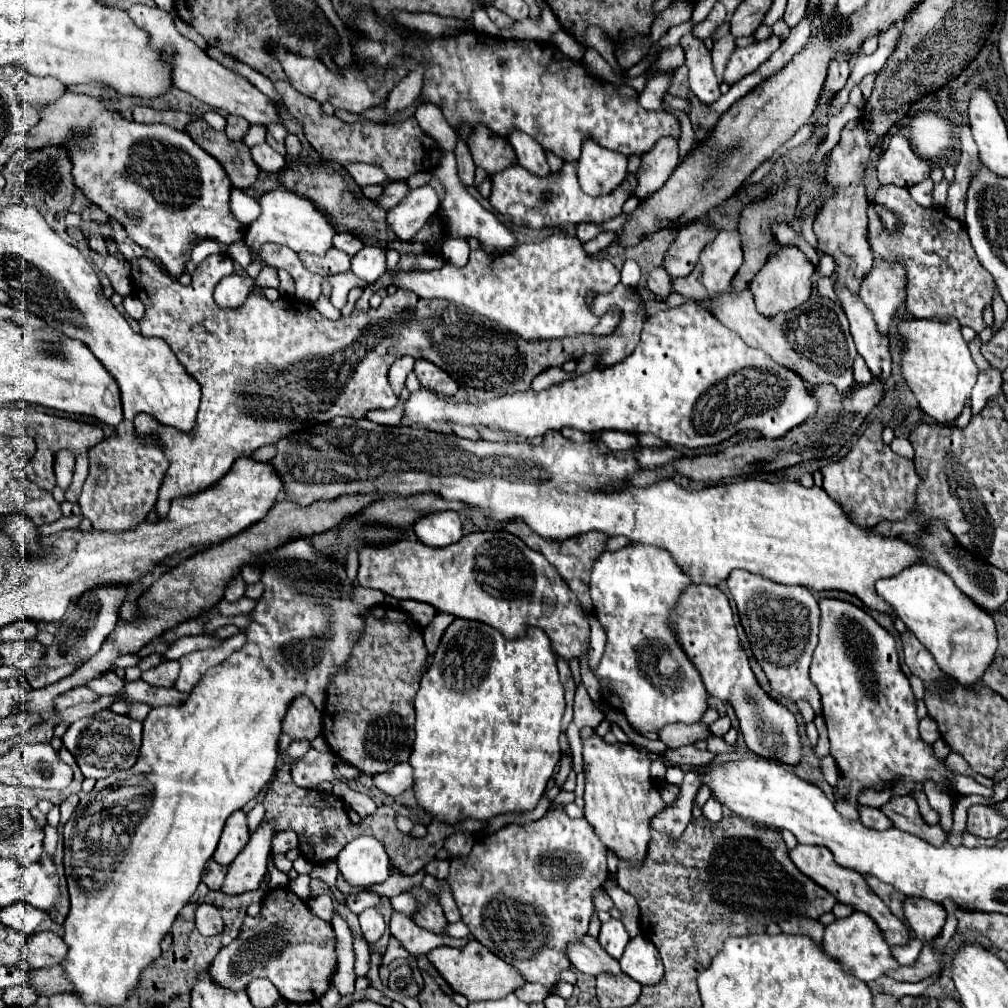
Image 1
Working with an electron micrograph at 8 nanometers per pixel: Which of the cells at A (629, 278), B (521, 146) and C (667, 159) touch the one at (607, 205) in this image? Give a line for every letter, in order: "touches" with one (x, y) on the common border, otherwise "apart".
A: apart
B: touches (531, 171)
C: touches (637, 183)

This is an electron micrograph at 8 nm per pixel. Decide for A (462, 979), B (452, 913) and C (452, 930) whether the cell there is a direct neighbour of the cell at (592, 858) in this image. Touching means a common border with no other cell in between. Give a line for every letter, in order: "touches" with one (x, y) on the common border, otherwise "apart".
A: touches (501, 958)
B: touches (453, 898)
C: touches (466, 926)

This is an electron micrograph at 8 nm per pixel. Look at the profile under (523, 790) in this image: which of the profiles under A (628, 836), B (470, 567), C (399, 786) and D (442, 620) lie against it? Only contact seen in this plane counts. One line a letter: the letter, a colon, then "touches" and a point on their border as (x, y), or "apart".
A: apart
B: touches (514, 637)
C: touches (412, 773)
D: touches (442, 635)

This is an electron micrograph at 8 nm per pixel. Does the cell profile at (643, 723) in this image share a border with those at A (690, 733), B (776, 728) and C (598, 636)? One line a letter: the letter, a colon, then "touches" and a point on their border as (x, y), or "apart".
A: touches (678, 722)
B: touches (681, 642)
C: touches (605, 635)

